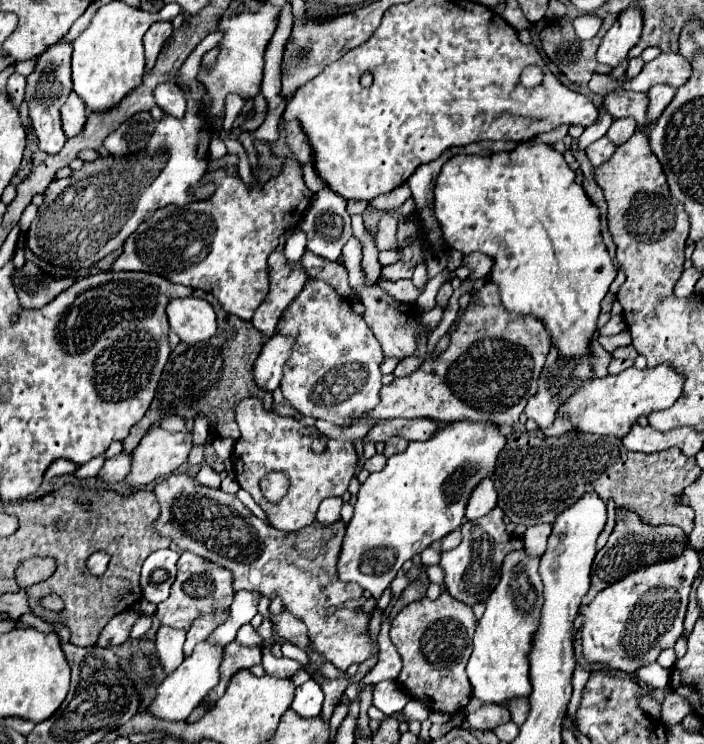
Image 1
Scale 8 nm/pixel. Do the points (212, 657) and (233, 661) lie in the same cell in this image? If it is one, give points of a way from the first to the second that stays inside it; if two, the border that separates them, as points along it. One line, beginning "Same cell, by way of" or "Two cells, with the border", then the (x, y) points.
Two cells, with the border (208, 700), (209, 692), (212, 689), (214, 689), (220, 682), (220, 665), (222, 664), (222, 660), (224, 658), (225, 645)

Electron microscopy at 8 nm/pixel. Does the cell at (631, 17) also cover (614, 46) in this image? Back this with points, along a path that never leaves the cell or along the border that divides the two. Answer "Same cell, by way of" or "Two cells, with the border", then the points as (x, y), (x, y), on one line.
Same cell, by way of (623, 34)

